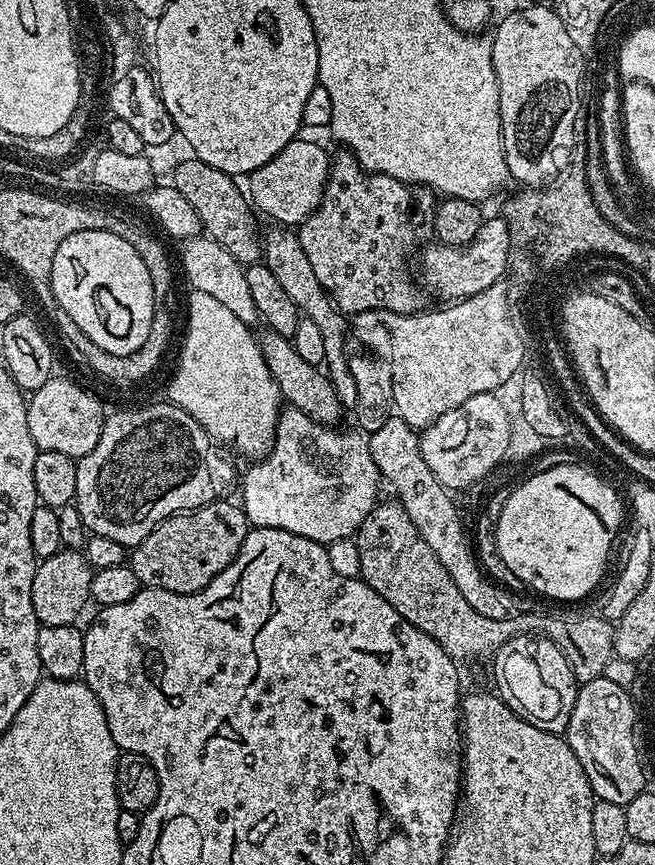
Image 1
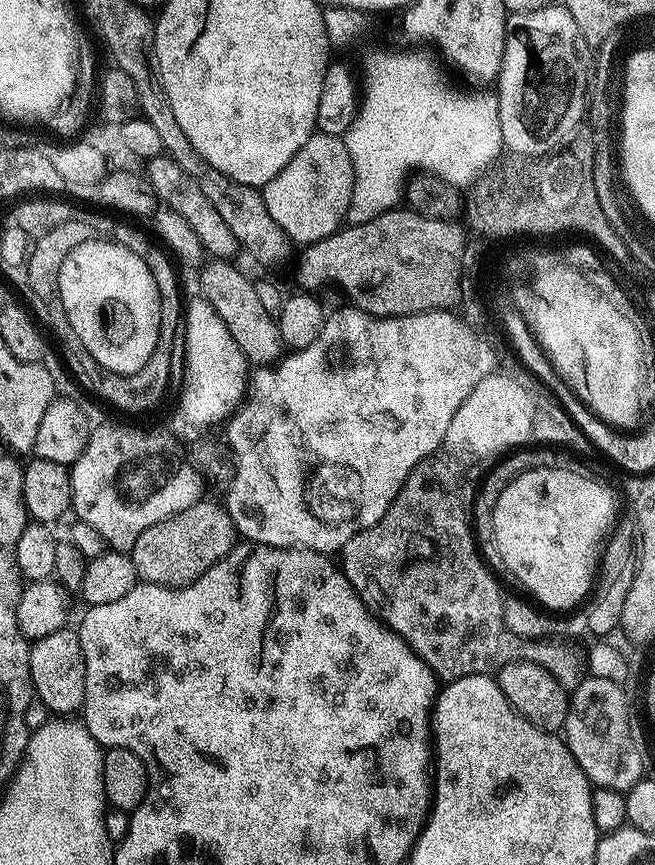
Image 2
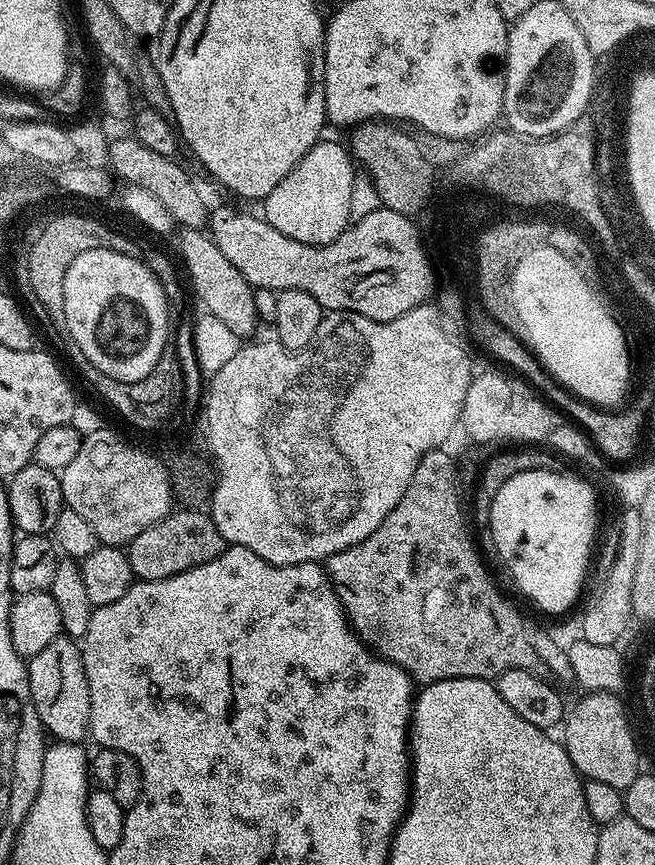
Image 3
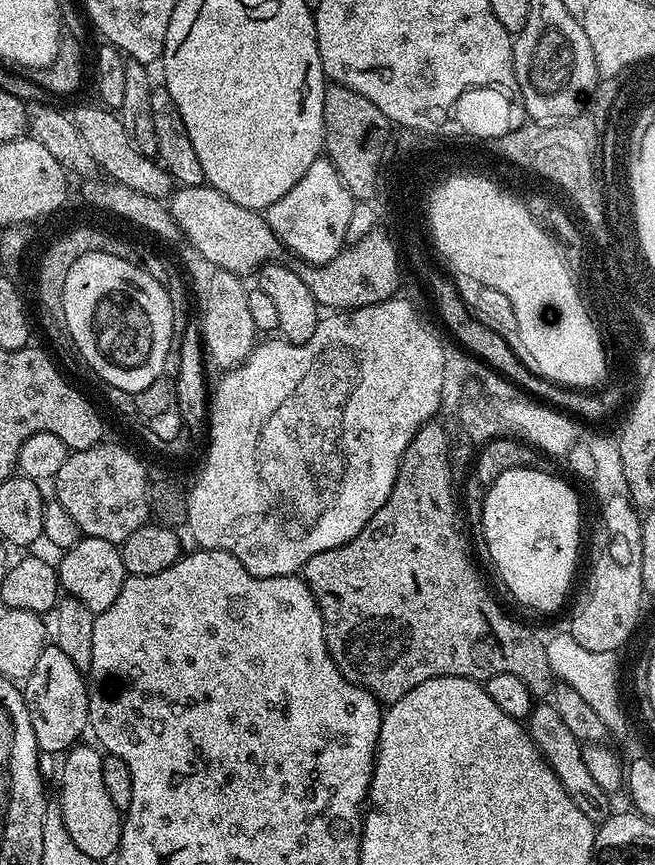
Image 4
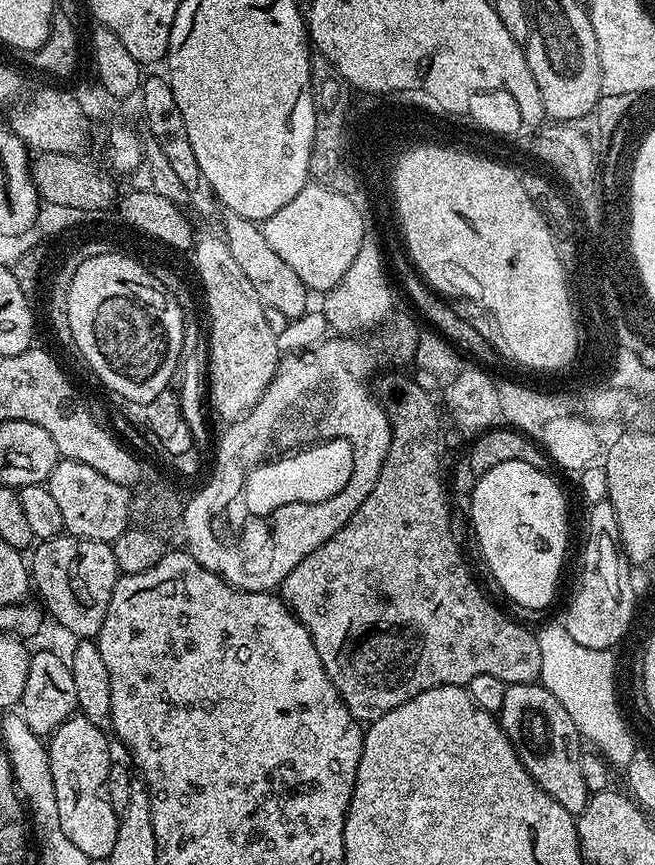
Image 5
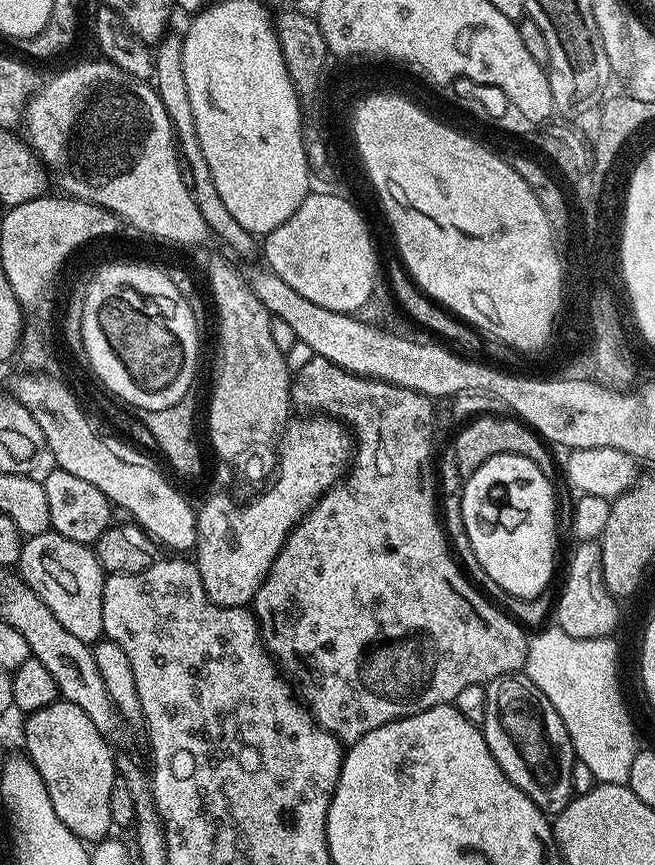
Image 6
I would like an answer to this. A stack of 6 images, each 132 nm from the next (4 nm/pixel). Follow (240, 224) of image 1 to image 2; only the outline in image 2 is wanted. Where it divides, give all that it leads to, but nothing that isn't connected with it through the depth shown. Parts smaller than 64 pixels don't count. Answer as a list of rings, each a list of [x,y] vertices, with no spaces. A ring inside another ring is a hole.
[[[161,154],[154,159],[147,161],[146,179],[152,186],[152,191],[155,192],[159,201],[164,203],[164,200],[169,209],[177,212],[182,217],[186,218],[186,224],[198,234],[200,242],[204,246],[204,251],[209,257],[217,260],[231,261],[232,255],[235,252],[241,251],[241,246],[237,242],[234,234],[231,233],[229,226],[226,226],[225,219],[218,214],[218,210],[211,204],[210,199],[206,198],[202,190],[196,185],[195,181],[184,172],[182,166],[167,154]]]

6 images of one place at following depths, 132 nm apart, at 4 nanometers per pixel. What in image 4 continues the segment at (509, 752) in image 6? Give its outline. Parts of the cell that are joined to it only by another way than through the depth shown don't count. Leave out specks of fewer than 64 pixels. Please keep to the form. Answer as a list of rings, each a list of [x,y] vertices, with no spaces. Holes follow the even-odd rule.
[[[552,702],[537,703],[532,713],[528,715],[526,727],[529,738],[534,741],[536,749],[544,755],[544,760],[554,770],[558,782],[562,782],[562,788],[566,790],[566,794],[570,794],[574,806],[578,806],[578,810],[582,810],[582,814],[586,814],[586,818],[590,818],[590,822],[597,826],[612,815],[613,797],[606,790],[602,790],[598,782],[594,782],[594,777],[591,776],[590,769],[584,761],[582,743],[578,738],[574,738],[572,731],[569,731],[569,727],[565,725],[565,720],[561,719],[554,704]]]

